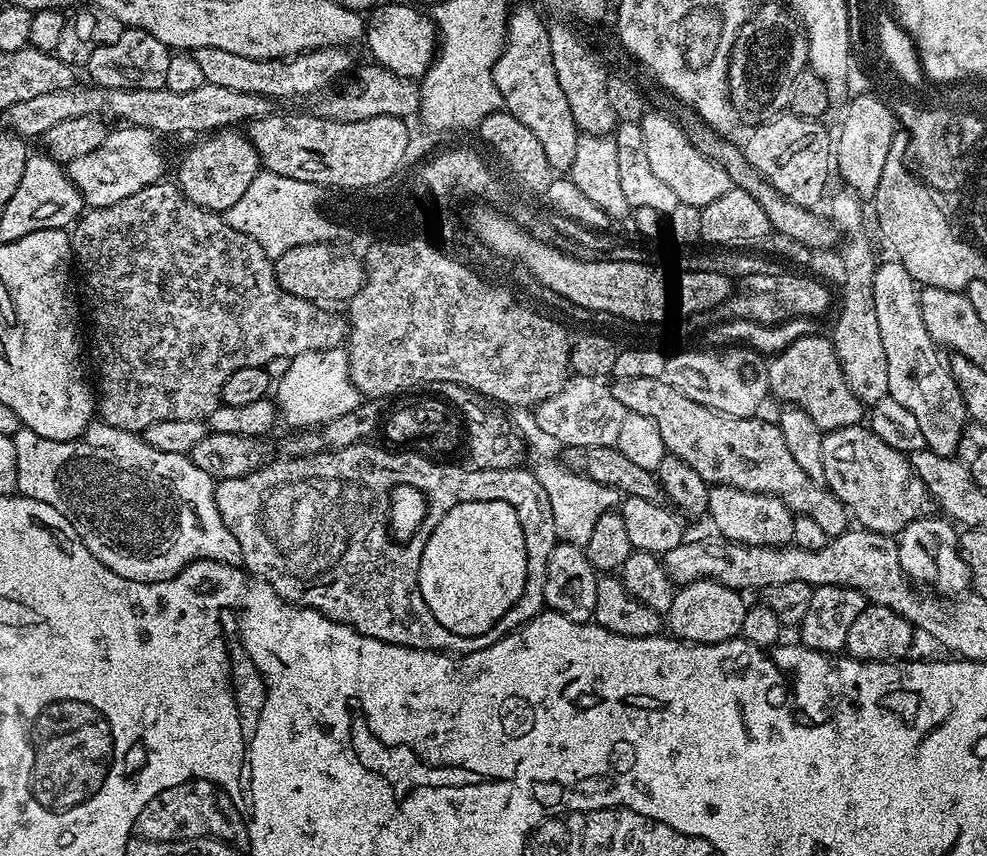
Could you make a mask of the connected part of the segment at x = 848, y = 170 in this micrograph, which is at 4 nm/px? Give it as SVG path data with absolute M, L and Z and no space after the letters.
M871 95L847 101L844 125L840 128L840 137L837 135L834 140L835 171L840 171L841 178L848 180L847 187L861 198L875 197L886 170L886 157L890 155L890 146L898 132L898 121L891 107L879 95Z

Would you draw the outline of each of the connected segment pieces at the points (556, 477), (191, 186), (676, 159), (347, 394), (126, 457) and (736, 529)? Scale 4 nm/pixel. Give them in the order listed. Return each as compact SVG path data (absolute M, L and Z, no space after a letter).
M559 459L556 460L538 461L534 465L534 471L538 482L542 482L542 490L546 490L546 498L550 498L550 510L554 510L557 537L565 544L584 546L593 533L598 518L613 511L621 503L622 496L617 489L594 482L590 477L572 471Z
M235 127L205 135L201 140L204 141L194 145L181 158L175 179L180 191L190 202L208 212L224 214L246 193L254 178L262 171L260 156L247 135Z
M649 110L645 112L639 125L646 142L650 167L654 174L658 174L658 178L662 178L662 182L666 182L666 186L670 186L670 190L674 190L674 194L678 194L680 203L702 209L710 202L722 198L722 194L734 187L730 174L726 174L724 167L698 151L690 142L687 131L683 127L679 128L670 117Z
M343 347L298 354L291 359L290 370L274 384L274 403L283 423L285 420L293 424L296 430L311 429L361 407L362 393L354 386L348 369L348 353Z
M103 422L89 424L77 440L51 440L21 427L14 437L17 450L17 489L29 500L46 502L68 519L82 538L86 550L107 568L127 580L171 580L196 560L222 560L243 565L242 546L222 522L216 505L217 481L200 470L190 456L154 450L143 435Z
M712 486L708 489L707 519L712 519L712 524L717 533L725 540L733 540L735 544L749 544L750 546L770 546L783 548L792 544L794 534L794 514L780 500L779 496L768 496L764 492L747 492L737 488Z

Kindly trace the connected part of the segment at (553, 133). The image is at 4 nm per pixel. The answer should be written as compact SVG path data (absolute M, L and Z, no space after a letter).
M517 7L508 17L508 41L504 43L504 52L492 73L503 107L518 118L522 126L527 126L538 142L542 142L546 162L550 162L553 173L571 173L574 150L578 150L581 133L570 110L570 102L558 82L558 74L554 74L548 24L534 9Z

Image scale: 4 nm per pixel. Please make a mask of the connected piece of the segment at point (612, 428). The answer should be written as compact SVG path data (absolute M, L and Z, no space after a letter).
M573 375L554 398L536 405L534 415L538 426L550 434L553 442L570 448L610 448L618 442L622 418L628 409L614 398L611 387L603 379Z

